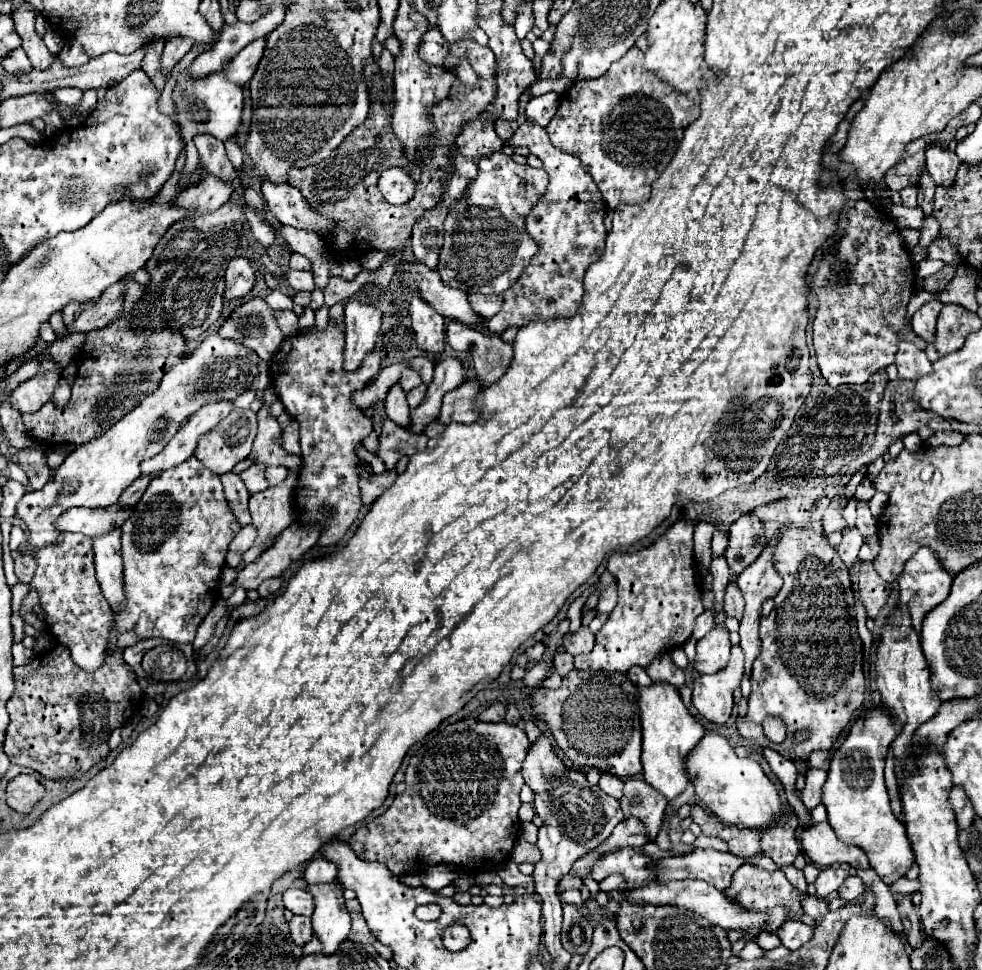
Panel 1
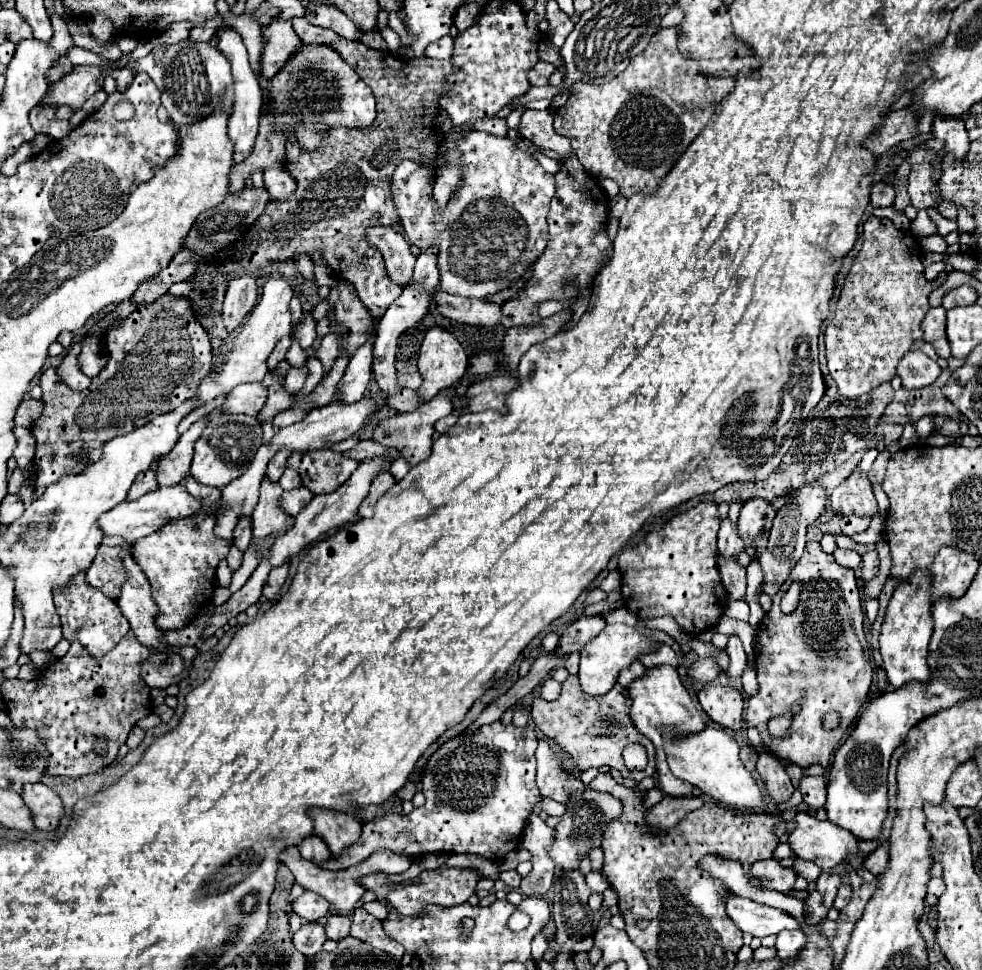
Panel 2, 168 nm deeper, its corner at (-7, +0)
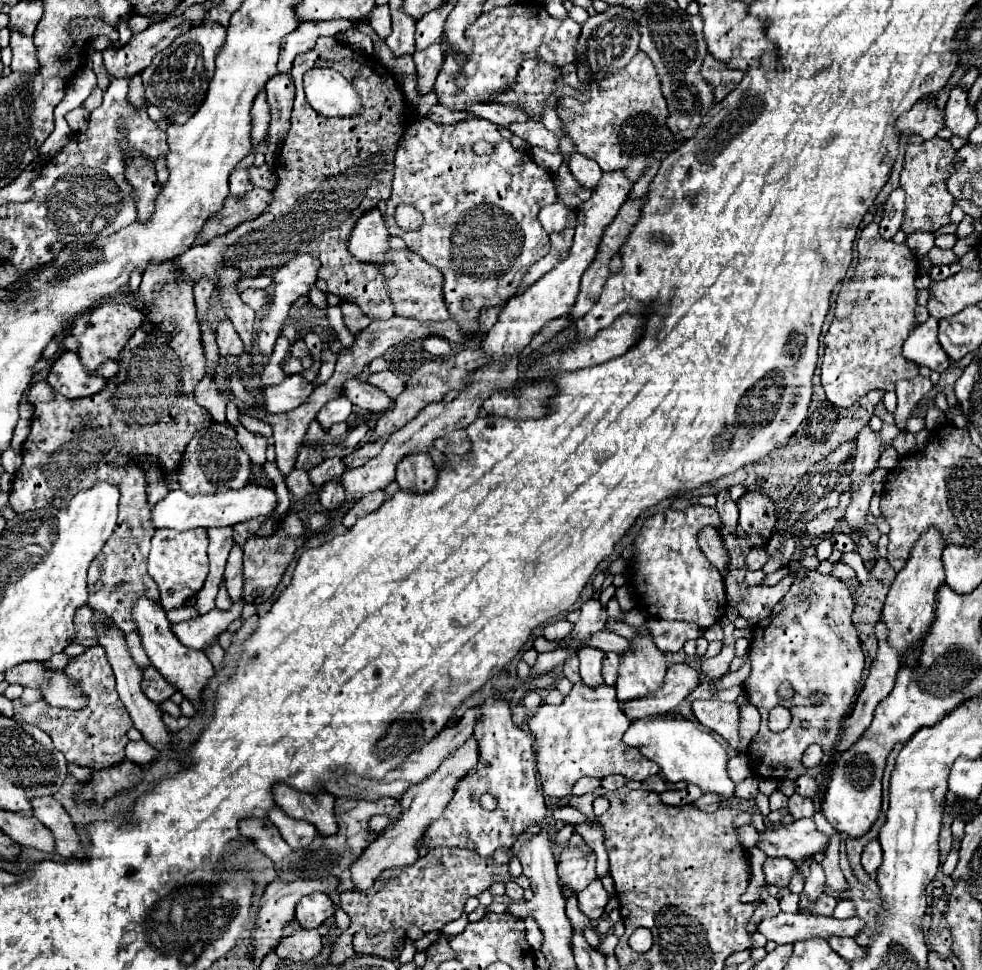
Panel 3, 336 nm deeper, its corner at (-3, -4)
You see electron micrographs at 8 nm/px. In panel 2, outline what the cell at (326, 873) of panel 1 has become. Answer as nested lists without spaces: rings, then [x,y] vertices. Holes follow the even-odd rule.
[[[309,836],[307,840],[303,840],[303,846],[299,846],[299,852],[303,854],[303,858],[315,862],[317,866],[323,866],[331,858],[327,844],[317,836]]]

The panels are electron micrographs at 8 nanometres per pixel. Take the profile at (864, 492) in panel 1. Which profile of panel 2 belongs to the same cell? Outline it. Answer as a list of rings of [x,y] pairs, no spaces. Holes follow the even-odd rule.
[[[881,452],[879,456],[877,456],[877,460],[873,462],[873,466],[871,466],[871,470],[869,470],[869,482],[875,486],[875,484],[881,484],[883,482],[883,476],[885,476],[885,468],[887,468],[887,460],[889,460],[889,456],[887,456],[887,452]]]

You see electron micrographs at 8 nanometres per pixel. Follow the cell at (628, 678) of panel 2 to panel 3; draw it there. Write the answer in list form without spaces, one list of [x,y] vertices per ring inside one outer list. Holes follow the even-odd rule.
[[[607,652],[603,658],[603,680],[605,680],[605,684],[609,684],[609,686],[615,684],[617,670],[619,670],[619,654]]]

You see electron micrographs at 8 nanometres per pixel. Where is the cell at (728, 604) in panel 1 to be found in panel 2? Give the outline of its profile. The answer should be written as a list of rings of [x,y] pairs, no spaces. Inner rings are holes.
[[[719,558],[719,574],[729,600],[745,600],[745,588],[747,588],[745,568],[741,568],[737,560]]]

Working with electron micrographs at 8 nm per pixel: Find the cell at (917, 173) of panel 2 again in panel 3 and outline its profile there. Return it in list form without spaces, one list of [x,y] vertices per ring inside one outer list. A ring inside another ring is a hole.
[[[911,136],[905,152],[905,164],[901,172],[901,188],[905,190],[905,216],[901,230],[905,234],[913,232],[935,232],[941,226],[951,224],[949,212],[955,204],[953,196],[947,190],[947,178],[953,170],[957,150],[951,146],[949,140],[931,138],[923,140],[919,136]]]

